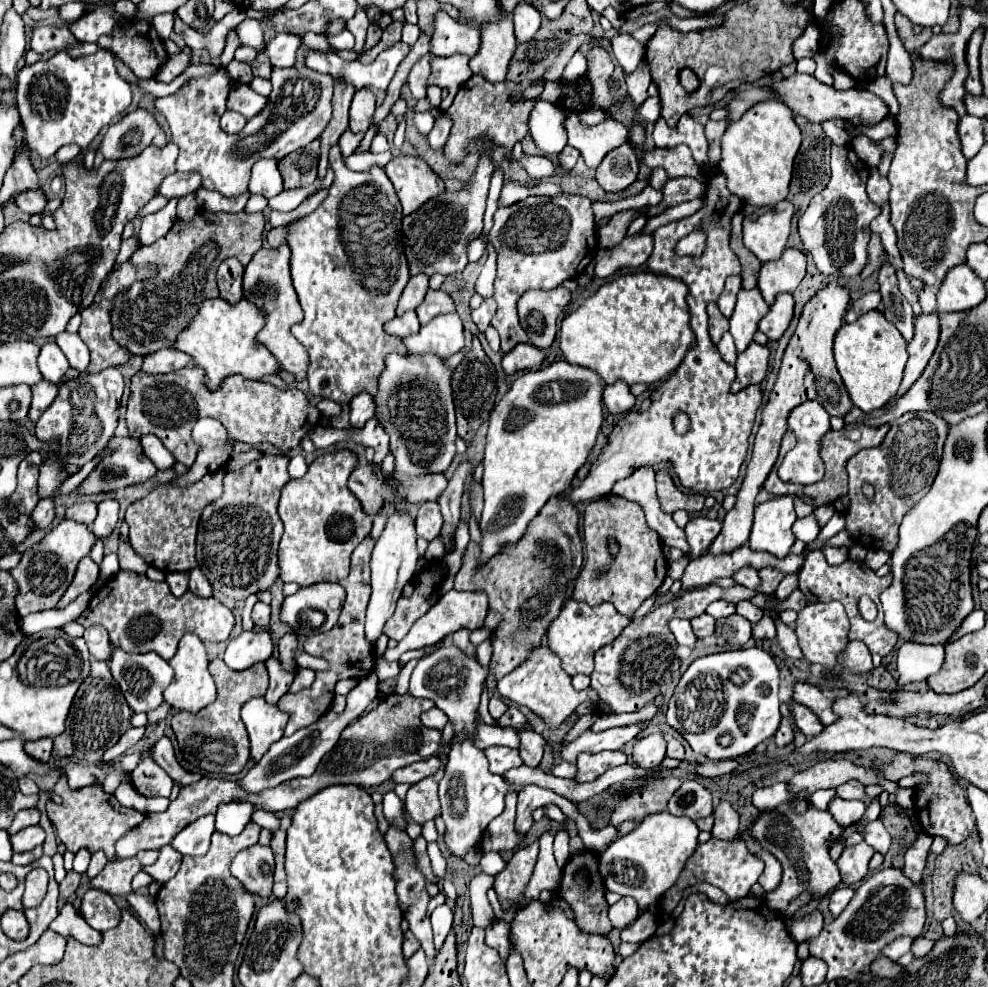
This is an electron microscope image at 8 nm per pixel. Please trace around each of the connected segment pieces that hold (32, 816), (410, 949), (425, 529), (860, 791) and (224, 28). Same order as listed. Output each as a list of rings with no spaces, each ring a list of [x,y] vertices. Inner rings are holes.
[[[24,809],[24,811],[16,813],[12,825],[6,831],[8,831],[8,835],[14,835],[16,831],[20,831],[24,827],[30,827],[32,823],[38,823],[38,821],[40,821],[40,813],[36,809]]]
[[[406,931],[406,933],[404,933],[404,943],[402,943],[402,953],[404,953],[404,957],[406,957],[406,959],[412,957],[412,953],[414,953],[416,949],[420,949],[420,943],[416,943],[416,937],[414,937],[410,931]]]
[[[434,501],[422,503],[416,515],[416,533],[418,537],[424,537],[426,541],[432,541],[440,535],[442,529],[442,513],[440,505]]]
[[[854,779],[836,788],[836,794],[838,797],[842,797],[842,799],[858,799],[858,801],[862,801],[862,803],[870,803],[870,801],[866,799],[864,785],[862,785],[860,781],[854,781]]]
[[[236,7],[236,9],[234,9],[232,13],[228,13],[222,21],[218,21],[208,33],[198,33],[198,31],[194,31],[192,27],[180,23],[178,17],[176,17],[174,29],[176,29],[176,33],[180,33],[180,35],[184,37],[186,45],[188,45],[190,49],[206,49],[208,55],[210,55],[210,59],[216,59],[216,57],[222,55],[222,51],[224,51],[224,47],[226,47],[226,37],[228,37],[228,33],[230,33],[240,21],[244,21],[244,19],[246,19],[246,13],[240,11],[240,7]]]

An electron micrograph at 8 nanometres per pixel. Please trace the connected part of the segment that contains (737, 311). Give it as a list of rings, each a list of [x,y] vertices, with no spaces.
[[[758,287],[746,291],[738,291],[738,301],[734,307],[734,313],[730,317],[730,333],[736,341],[736,349],[742,353],[748,343],[752,341],[752,335],[758,331],[758,321],[768,313],[768,303],[764,303]]]

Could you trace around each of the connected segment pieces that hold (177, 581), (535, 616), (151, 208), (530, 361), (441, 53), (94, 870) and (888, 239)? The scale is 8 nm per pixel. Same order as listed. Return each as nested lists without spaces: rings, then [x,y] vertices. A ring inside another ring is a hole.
[[[168,573],[166,583],[170,585],[170,591],[174,597],[180,597],[188,591],[188,573]]]
[[[552,497],[540,515],[532,519],[524,539],[516,547],[508,547],[504,553],[496,555],[484,571],[476,571],[478,547],[474,541],[468,543],[462,567],[456,575],[456,591],[486,591],[490,597],[490,611],[486,625],[492,629],[492,661],[490,673],[502,679],[514,671],[526,657],[528,649],[542,645],[546,639],[546,629],[552,617],[560,613],[566,601],[568,583],[574,581],[582,567],[582,539],[578,535],[578,509],[566,499]]]
[[[156,195],[148,205],[144,205],[144,209],[140,209],[140,217],[144,217],[144,215],[150,215],[150,213],[154,213],[154,211],[160,211],[162,207],[164,207],[164,203],[168,203],[170,199],[168,197],[164,197],[164,195]]]
[[[520,343],[508,355],[504,355],[502,367],[506,375],[514,375],[518,371],[536,371],[540,369],[544,357],[544,351],[534,347],[532,343]]]
[[[438,11],[434,17],[434,31],[430,39],[430,53],[434,57],[448,57],[454,53],[476,55],[480,47],[480,31],[470,23],[454,21],[444,11]]]
[[[96,853],[96,855],[92,855],[92,861],[90,861],[90,867],[88,867],[88,871],[86,871],[86,875],[92,879],[92,877],[96,877],[102,869],[104,869],[104,865],[108,863],[108,859],[104,859],[104,855],[100,855],[100,853]]]
[[[884,203],[882,209],[880,209],[880,215],[878,215],[876,219],[872,219],[870,231],[878,233],[878,235],[882,237],[882,247],[884,247],[884,251],[886,251],[896,263],[900,263],[900,251],[898,251],[898,247],[896,247],[896,231],[894,231],[894,227],[892,227],[892,223],[890,223],[890,207],[888,207],[888,203]]]

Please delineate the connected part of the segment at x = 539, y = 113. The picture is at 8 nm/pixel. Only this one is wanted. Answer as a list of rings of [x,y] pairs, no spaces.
[[[540,99],[534,103],[528,117],[528,127],[530,127],[530,137],[538,147],[540,155],[552,159],[566,147],[564,119],[566,113],[560,111],[550,101]]]

